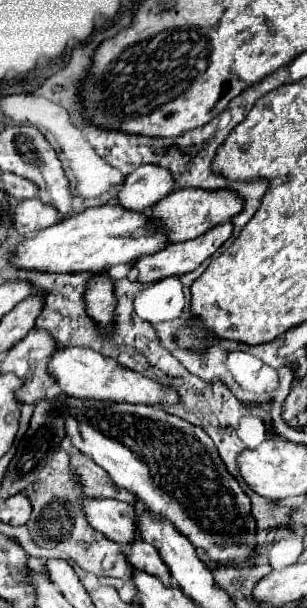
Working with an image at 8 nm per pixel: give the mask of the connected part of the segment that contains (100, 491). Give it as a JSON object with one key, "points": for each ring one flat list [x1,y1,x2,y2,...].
{"points":[[75,451,71,455,71,469,73,473,79,477,81,485,85,487,85,495,87,497,103,497,103,499,119,499,119,501,127,501,129,505,135,503,135,495,129,491,123,491,121,487,117,487,111,477,93,463,91,457,81,455,79,451]]}

